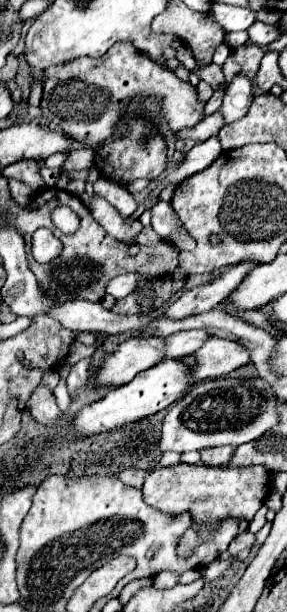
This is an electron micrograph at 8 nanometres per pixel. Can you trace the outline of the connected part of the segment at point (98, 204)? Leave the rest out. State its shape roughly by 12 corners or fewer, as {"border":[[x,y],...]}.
{"border":[[80,195],[92,205],[96,221],[118,241],[132,243],[142,231],[140,221],[126,219],[102,197]]}

